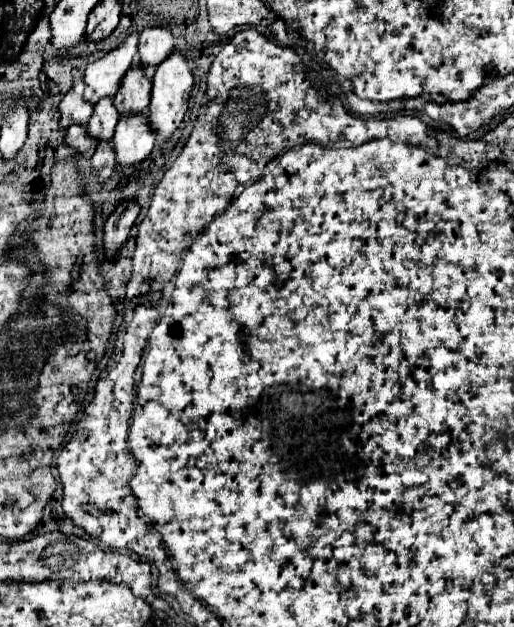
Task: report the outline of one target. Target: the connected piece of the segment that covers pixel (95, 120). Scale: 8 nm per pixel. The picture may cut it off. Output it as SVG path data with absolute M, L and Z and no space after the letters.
M102 98L100 104L94 106L94 114L88 120L88 134L96 140L112 140L114 128L118 124L118 110L112 98Z

